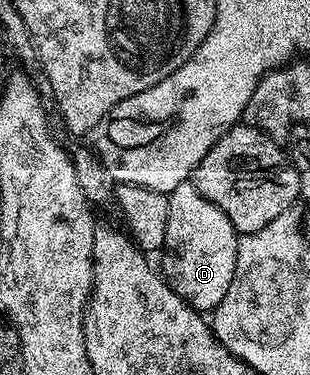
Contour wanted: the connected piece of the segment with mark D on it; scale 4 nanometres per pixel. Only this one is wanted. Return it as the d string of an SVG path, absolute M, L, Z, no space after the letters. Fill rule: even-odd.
M194 181L177 184L167 199L169 220L165 223L161 273L173 292L177 292L188 306L200 312L214 312L217 304L225 300L229 284L233 284L241 235L217 204L205 200L201 192L197 192Z

